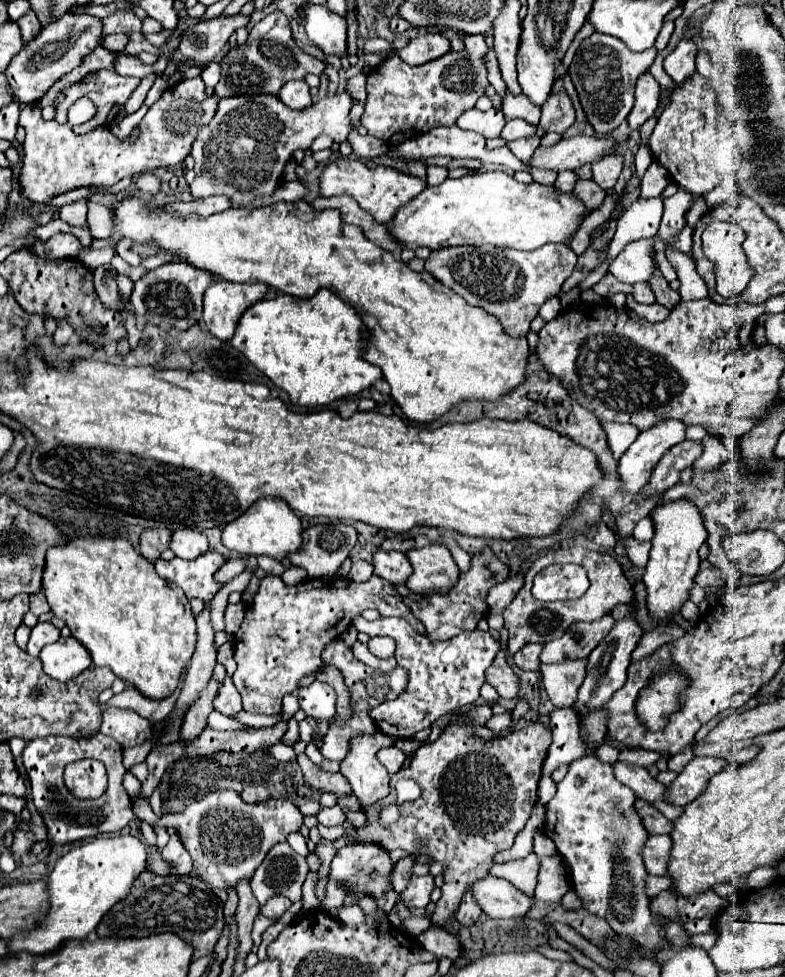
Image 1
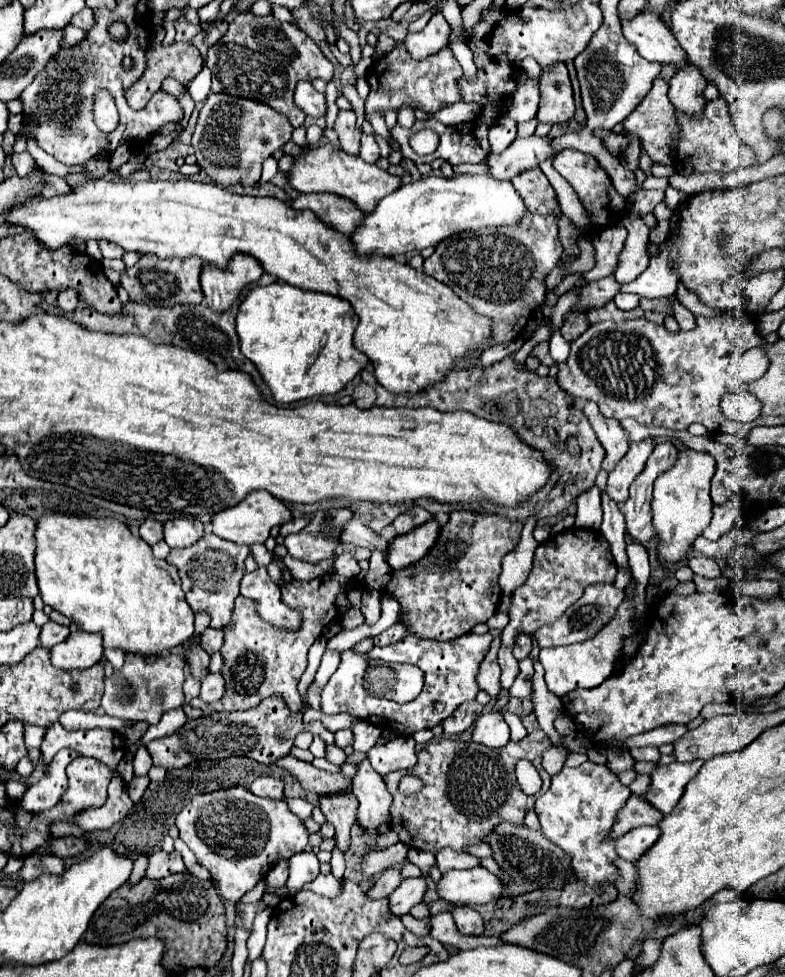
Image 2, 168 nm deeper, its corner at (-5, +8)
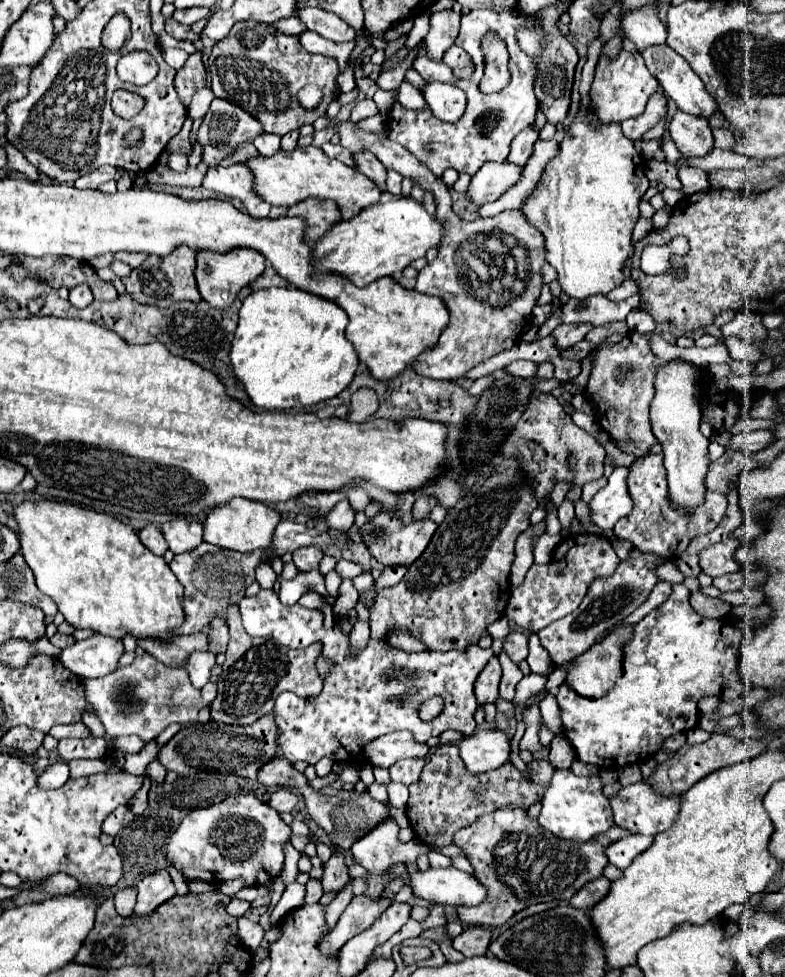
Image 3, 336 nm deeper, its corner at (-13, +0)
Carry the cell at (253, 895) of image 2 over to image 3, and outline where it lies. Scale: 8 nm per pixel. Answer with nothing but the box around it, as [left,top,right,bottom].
[226,898,250,918]

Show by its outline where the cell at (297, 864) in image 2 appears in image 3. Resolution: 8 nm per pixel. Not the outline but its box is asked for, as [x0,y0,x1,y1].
[270,882,306,926]

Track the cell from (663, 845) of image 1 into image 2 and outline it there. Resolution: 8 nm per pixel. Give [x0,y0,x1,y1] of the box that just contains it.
[616,826,660,862]

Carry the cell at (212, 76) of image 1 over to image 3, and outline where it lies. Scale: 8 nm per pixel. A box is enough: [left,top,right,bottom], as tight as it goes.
[188,88,214,118]

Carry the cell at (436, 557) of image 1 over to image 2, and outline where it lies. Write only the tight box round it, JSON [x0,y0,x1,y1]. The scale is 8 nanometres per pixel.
[386,520,440,570]

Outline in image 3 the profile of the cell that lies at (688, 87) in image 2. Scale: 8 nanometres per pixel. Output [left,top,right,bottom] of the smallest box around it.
[668,110,714,156]

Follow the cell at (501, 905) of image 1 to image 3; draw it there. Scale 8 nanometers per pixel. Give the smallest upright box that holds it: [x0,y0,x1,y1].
[410,868,488,908]

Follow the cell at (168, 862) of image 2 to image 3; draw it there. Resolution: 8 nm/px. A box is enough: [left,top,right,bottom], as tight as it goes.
[134,870,176,914]

